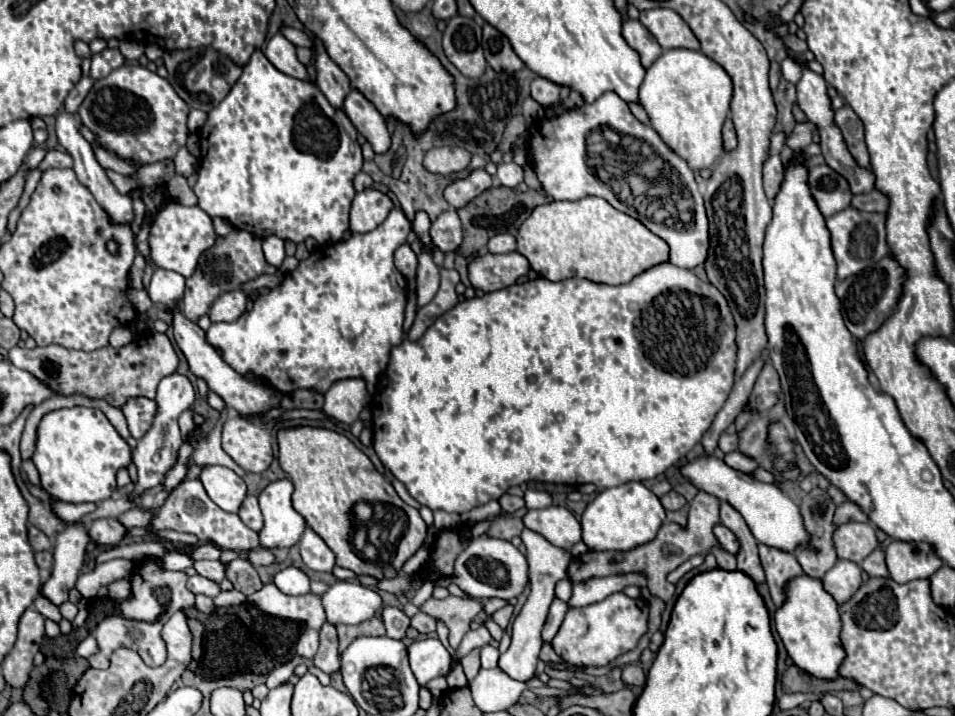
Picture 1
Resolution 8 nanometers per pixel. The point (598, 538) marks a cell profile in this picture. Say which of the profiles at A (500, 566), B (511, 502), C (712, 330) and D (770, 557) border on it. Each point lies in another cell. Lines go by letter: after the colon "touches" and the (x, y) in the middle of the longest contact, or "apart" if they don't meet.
A: apart
B: apart
C: touches (620, 484)
D: apart

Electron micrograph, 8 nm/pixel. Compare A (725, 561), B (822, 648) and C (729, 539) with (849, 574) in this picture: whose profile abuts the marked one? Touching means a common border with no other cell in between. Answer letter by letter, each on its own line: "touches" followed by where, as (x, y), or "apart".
A: apart
B: touches (828, 592)
C: apart

